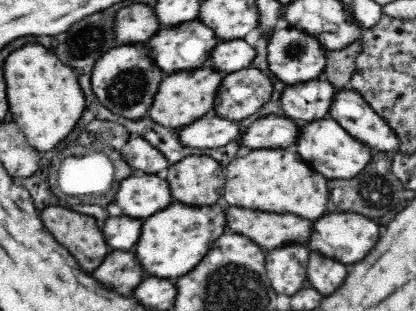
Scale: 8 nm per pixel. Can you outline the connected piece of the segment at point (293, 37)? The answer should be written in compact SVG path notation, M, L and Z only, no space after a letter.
M280 25L272 33L267 51L268 56L266 60L269 72L286 86L320 78L327 65L325 57L327 49L321 44L318 38L302 32L301 29L290 28L289 26Z

